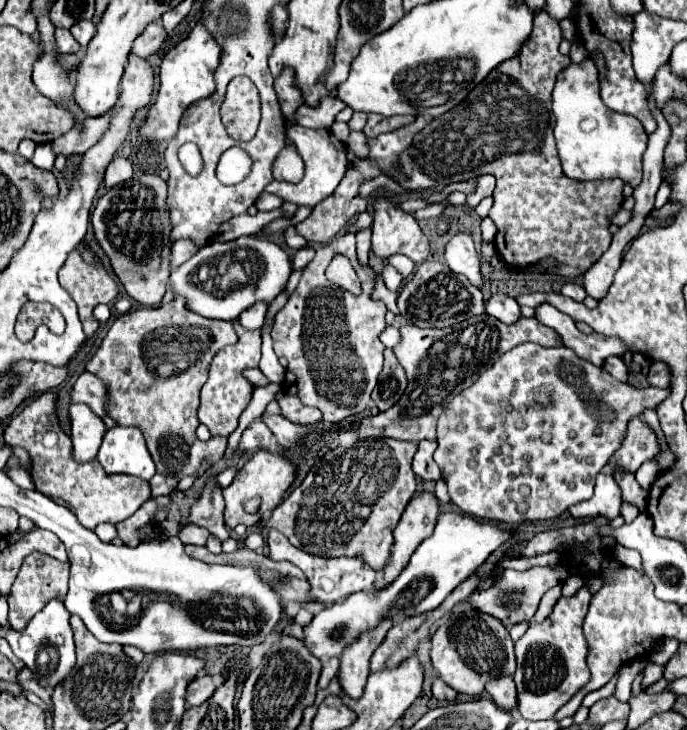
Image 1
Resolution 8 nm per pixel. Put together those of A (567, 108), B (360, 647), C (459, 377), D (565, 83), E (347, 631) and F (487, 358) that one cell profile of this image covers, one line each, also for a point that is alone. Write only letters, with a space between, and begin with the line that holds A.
A D
B
C F
E

